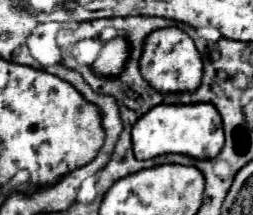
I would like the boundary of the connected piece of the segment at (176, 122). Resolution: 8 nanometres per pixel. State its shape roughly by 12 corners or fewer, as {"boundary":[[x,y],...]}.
{"boundary":[[158,104],[132,126],[138,160],[168,152],[214,158],[214,104]]}

